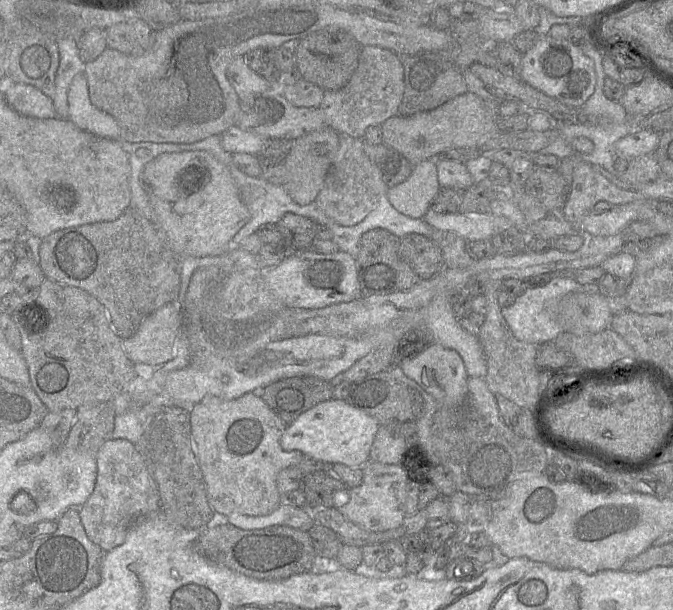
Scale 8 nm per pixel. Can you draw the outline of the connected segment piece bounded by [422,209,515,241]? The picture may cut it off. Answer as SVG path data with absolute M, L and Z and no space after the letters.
M428 210L422 218L434 229L451 231L467 241L491 239L495 234L515 229L504 216L495 213L438 213Z

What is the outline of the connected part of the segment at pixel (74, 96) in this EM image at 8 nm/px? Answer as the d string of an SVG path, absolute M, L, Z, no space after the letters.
M79 73L73 78L68 89L67 97L68 97L68 116L67 118L63 118L63 119L69 119L72 123L74 123L80 129L90 132L96 136L109 138L109 139L119 139L120 130L116 120L111 115L97 109L91 103L89 98L88 83L84 73Z

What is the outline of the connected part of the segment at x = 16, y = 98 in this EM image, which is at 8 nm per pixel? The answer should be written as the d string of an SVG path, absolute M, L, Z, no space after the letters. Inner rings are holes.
M12 83L7 87L4 97L9 106L21 115L39 119L57 117L53 100L31 85Z

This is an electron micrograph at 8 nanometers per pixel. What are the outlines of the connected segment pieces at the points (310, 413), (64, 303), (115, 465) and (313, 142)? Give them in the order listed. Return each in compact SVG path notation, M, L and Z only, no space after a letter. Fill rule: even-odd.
M332 398L300 414L286 427L280 445L286 451L297 450L322 462L363 469L369 461L370 449L379 427L378 421L362 410Z
M46 278L43 280L43 282L40 284L40 287L38 288L38 296L35 301L35 306L34 307L29 306L27 308L29 308L30 310L37 310L36 308L39 308L40 303L42 303L43 301L46 301L46 311L42 312L42 314L40 313L41 311L39 311L39 314L33 315L33 316L37 316L38 318L41 318L41 317L43 318L43 326L40 328L37 328L37 330L29 330L23 324L23 313L21 312L25 312L24 310L26 308L12 314L11 316L15 321L15 323L18 325L18 330L21 338L20 352L23 355L27 364L27 368L30 376L31 388L37 394L37 396L45 405L47 410L49 412L55 413L65 409L77 410L82 406L106 404L108 402L111 402L111 400L115 395L124 393L125 385L135 377L134 364L129 360L126 353L124 352L123 341L113 331L113 328L110 324L105 307L93 295L89 294L88 292L80 288L62 285L54 282L53 280L46 279Z
M126 439L106 440L96 453L96 461L95 486L86 502L79 508L79 515L88 538L108 552L125 541L129 527L137 519L159 511L159 491L145 459L136 446Z
M325 127L293 140L291 150L283 161L289 173L289 180L283 186L297 204L306 205L316 199L338 150L339 136L332 128Z

